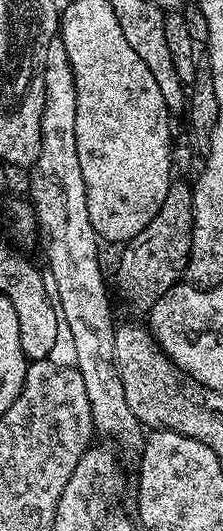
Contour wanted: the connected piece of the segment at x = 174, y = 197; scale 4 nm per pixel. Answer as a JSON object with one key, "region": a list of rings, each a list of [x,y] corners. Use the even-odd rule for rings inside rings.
{"region":[[[175,181],[170,187],[168,196],[164,196],[164,204],[160,204],[160,212],[156,212],[152,224],[148,224],[144,232],[140,232],[121,247],[122,259],[118,262],[118,274],[122,280],[118,286],[122,289],[122,294],[132,309],[149,312],[154,302],[160,300],[164,292],[168,292],[168,288],[177,286],[183,281],[194,239],[194,205],[195,191],[190,186],[188,188],[184,183]]]}

